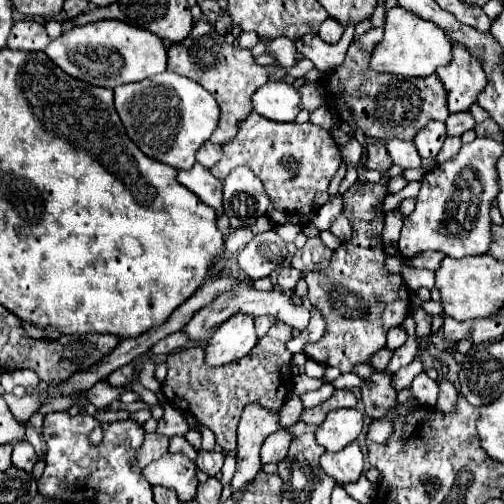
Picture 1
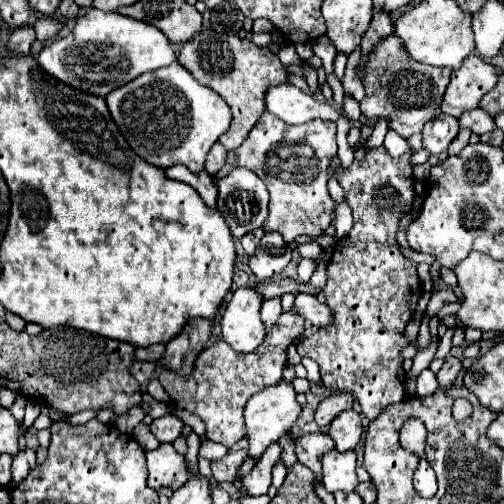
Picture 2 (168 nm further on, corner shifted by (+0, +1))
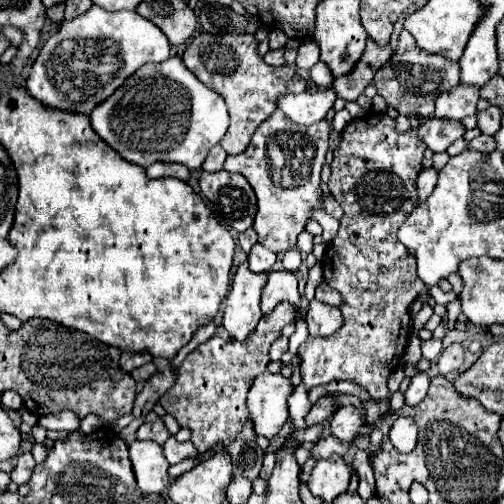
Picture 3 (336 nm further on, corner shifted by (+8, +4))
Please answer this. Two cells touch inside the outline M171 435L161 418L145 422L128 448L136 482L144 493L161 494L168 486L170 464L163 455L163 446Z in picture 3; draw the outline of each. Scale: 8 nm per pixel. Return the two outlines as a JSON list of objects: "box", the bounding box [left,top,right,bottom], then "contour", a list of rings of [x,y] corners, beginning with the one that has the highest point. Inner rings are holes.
[{"box":[136,419,172,446],"contour":[[[162,419],[154,422],[145,422],[138,431],[136,431],[136,440],[154,441],[157,445],[164,446],[164,443],[171,437],[172,433],[169,432]]]},{"box":[128,440,170,494],"contour":[[[136,440],[128,452],[138,487],[144,493],[161,494],[170,480],[170,464],[163,455],[163,446],[154,441]]]}]

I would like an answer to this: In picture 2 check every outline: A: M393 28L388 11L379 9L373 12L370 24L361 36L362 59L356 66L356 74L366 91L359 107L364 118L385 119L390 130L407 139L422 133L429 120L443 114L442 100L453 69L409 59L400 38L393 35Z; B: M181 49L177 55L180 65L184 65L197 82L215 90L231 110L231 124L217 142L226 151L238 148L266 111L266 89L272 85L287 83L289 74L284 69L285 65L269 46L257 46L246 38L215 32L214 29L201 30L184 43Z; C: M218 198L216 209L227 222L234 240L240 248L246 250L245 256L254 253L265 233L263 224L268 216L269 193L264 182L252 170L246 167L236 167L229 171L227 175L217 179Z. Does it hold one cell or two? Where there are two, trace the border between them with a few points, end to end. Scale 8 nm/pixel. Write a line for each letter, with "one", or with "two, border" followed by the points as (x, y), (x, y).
A: two, border (392, 35), (382, 37), (369, 50), (367, 56), (362, 59)
B: one
C: two, border (262, 227), (249, 231), (236, 240)

